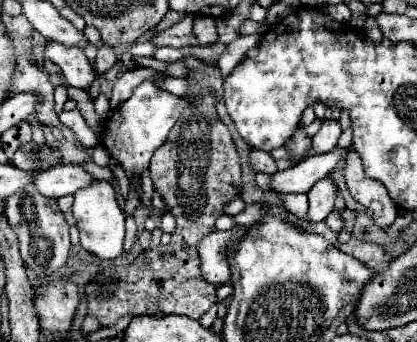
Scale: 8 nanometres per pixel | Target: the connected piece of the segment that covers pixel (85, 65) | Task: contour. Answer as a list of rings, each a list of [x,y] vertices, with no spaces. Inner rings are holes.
[[[47,40],[45,58],[57,64],[65,80],[75,88],[87,88],[95,80],[91,62],[85,58],[83,50],[77,46],[65,46],[61,42]]]

